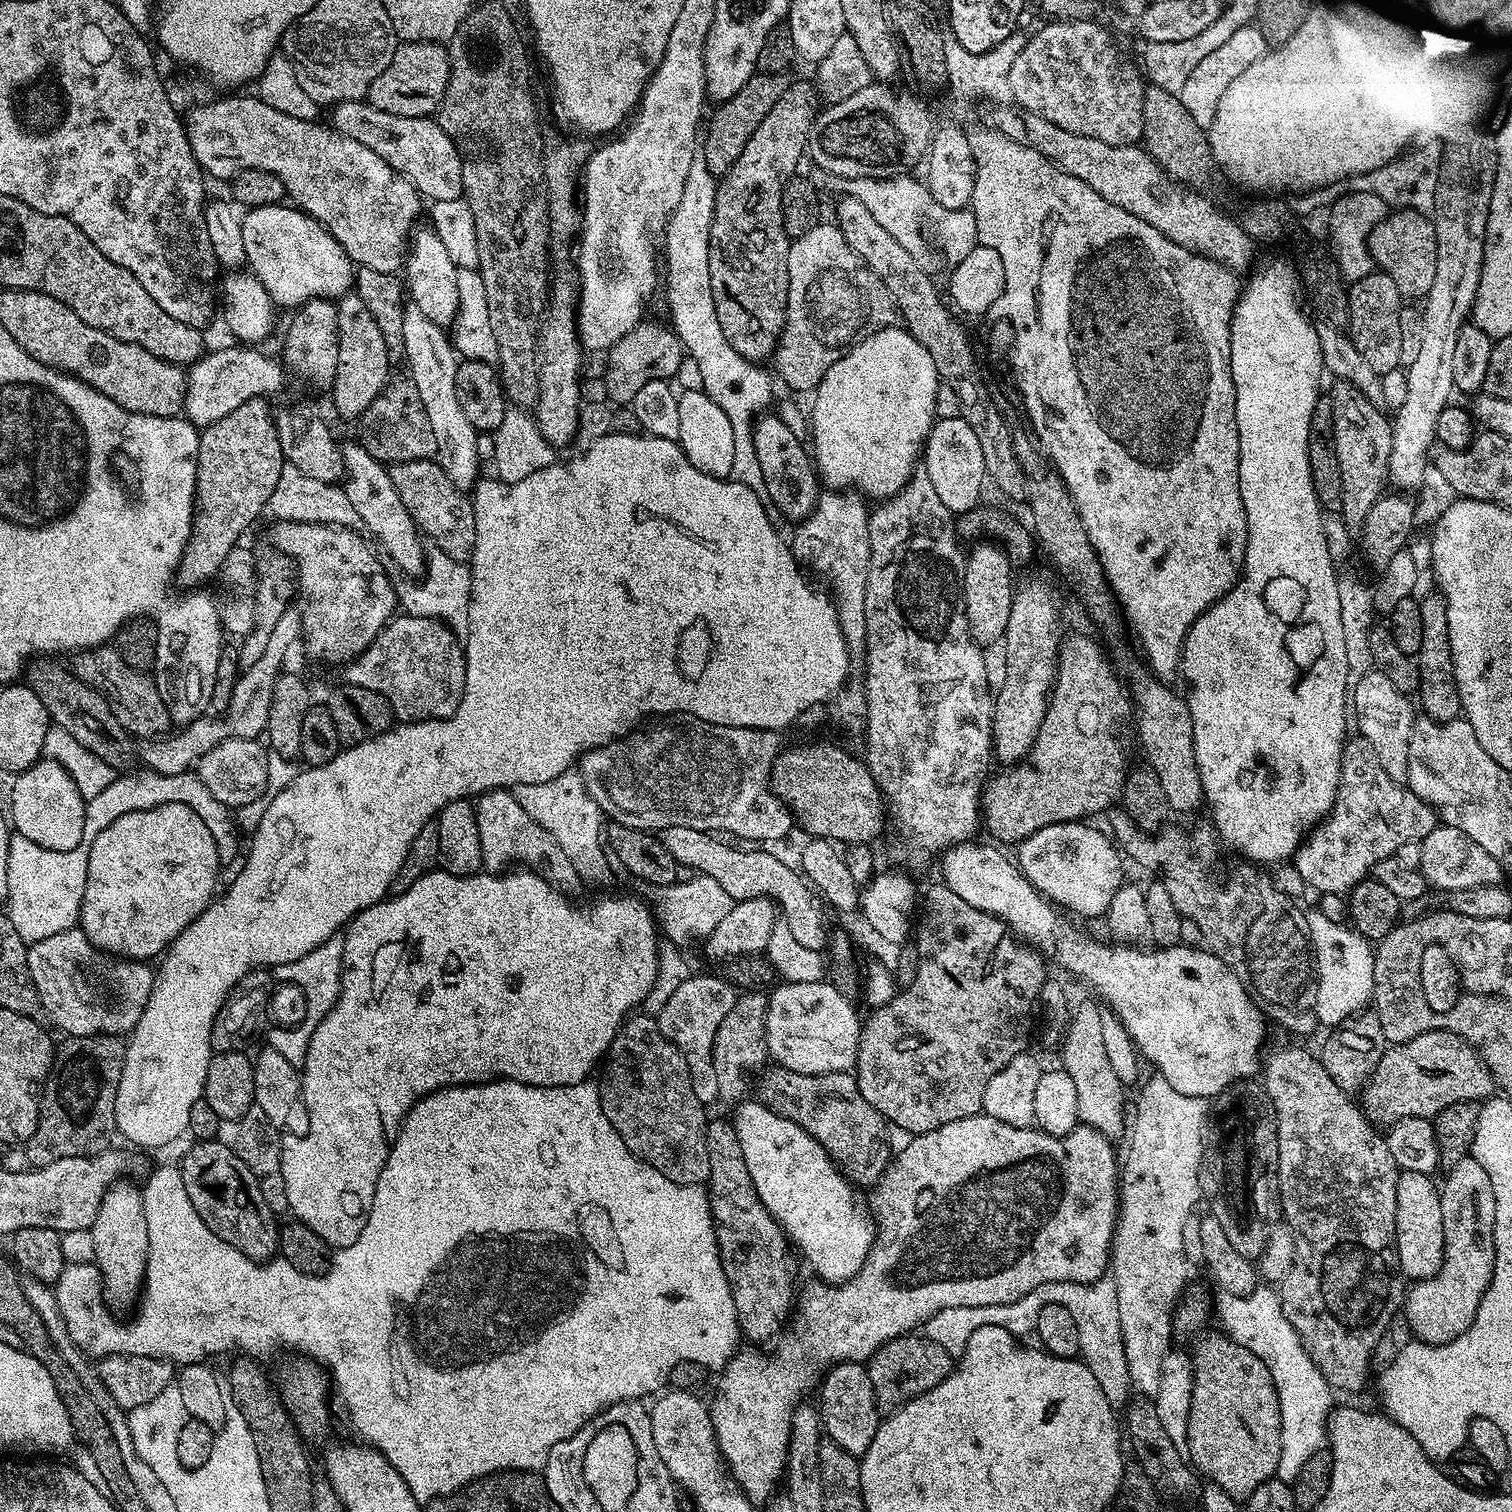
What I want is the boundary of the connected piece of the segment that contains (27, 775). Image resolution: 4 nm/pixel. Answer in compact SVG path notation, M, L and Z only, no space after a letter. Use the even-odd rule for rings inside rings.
M41 758L13 780L10 824L19 835L46 850L59 852L74 850L86 839L86 801L59 762Z

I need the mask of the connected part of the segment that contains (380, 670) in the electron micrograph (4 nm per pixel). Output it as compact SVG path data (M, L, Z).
M407 614L397 615L388 621L383 631L379 632L372 645L366 651L360 653L353 660L347 661L343 679L349 684L357 684L358 686L366 686L366 690L374 690L378 694L382 694L382 698L388 700L388 705L392 708L393 717L400 722L415 722L417 720L445 720L450 718L458 710L458 706L464 697L464 687L468 681L468 663L464 660L464 650L461 641L458 639L457 633L453 632L443 620L431 620L430 618L422 618L421 616L410 616Z

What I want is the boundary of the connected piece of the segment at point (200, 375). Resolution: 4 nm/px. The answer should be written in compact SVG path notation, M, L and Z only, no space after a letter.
M252 346L236 347L240 348L209 351L187 369L188 389L183 415L193 424L207 426L218 422L218 418L226 418L230 410L238 410L242 402L271 397L271 392L283 386L286 369L279 359L271 360Z

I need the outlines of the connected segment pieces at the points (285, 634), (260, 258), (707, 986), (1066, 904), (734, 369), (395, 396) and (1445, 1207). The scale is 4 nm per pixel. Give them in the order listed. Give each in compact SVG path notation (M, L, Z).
M289 603L270 636L265 653L253 666L241 671L236 679L234 691L230 698L230 706L224 715L205 714L198 719L189 721L179 732L180 734L167 735L165 738L142 739L138 738L134 744L134 754L149 771L160 774L180 774L189 771L200 758L214 750L219 743L230 738L259 739L266 731L270 716L271 699L274 694L274 686L277 678L282 674L284 660L288 656L290 648L299 643L303 635L304 610L299 604Z
M281 202L247 209L240 224L247 267L262 282L272 303L281 309L295 310L308 300L336 302L353 291L352 260L340 243L308 213Z
M689 975L658 1013L660 1032L679 1050L682 1058L686 1058L686 1066L690 1070L690 1086L694 1086L698 1102L705 1106L717 1103L720 1094L718 1077L714 1075L714 1036L718 1034L718 1026L722 1026L726 1014L730 1014L736 1005L738 995L737 985L723 975L720 976Z
M1073 822L1046 826L1020 841L1014 860L1020 873L1053 904L1080 916L1103 917L1126 876L1113 837L1108 834L1096 836L1090 825L1088 822Z
M703 157L692 161L683 186L682 197L665 228L666 300L671 327L684 346L689 359L698 362L701 391L724 410L724 404L752 400L761 413L772 398L772 382L757 363L742 358L726 340L714 309L709 278L709 234L713 222L717 179Z
M403 378L390 382L370 402L370 406L358 417L360 424L359 443L375 460L391 466L410 462L411 460L431 460L436 454L434 430L430 430L430 418L426 418L426 410L422 406L422 398L418 398L418 390L411 379Z
M1471 1154L1463 1156L1457 1164L1451 1165L1447 1169L1448 1177L1445 1178L1444 1184L1440 1188L1440 1205L1442 1206L1442 1234L1444 1235L1444 1261L1438 1270L1438 1274L1434 1274L1425 1280L1417 1280L1407 1289L1402 1305L1402 1315L1408 1320L1408 1325L1412 1331L1413 1337L1422 1344L1445 1344L1454 1338L1458 1338L1466 1332L1470 1326L1470 1322L1474 1322L1474 1314L1478 1314L1478 1306L1482 1302L1482 1298L1486 1294L1486 1290L1492 1281L1494 1274L1494 1258L1496 1251L1494 1250L1494 1214L1496 1213L1496 1189L1492 1186L1492 1179L1486 1170L1482 1170L1482 1162L1478 1162Z

